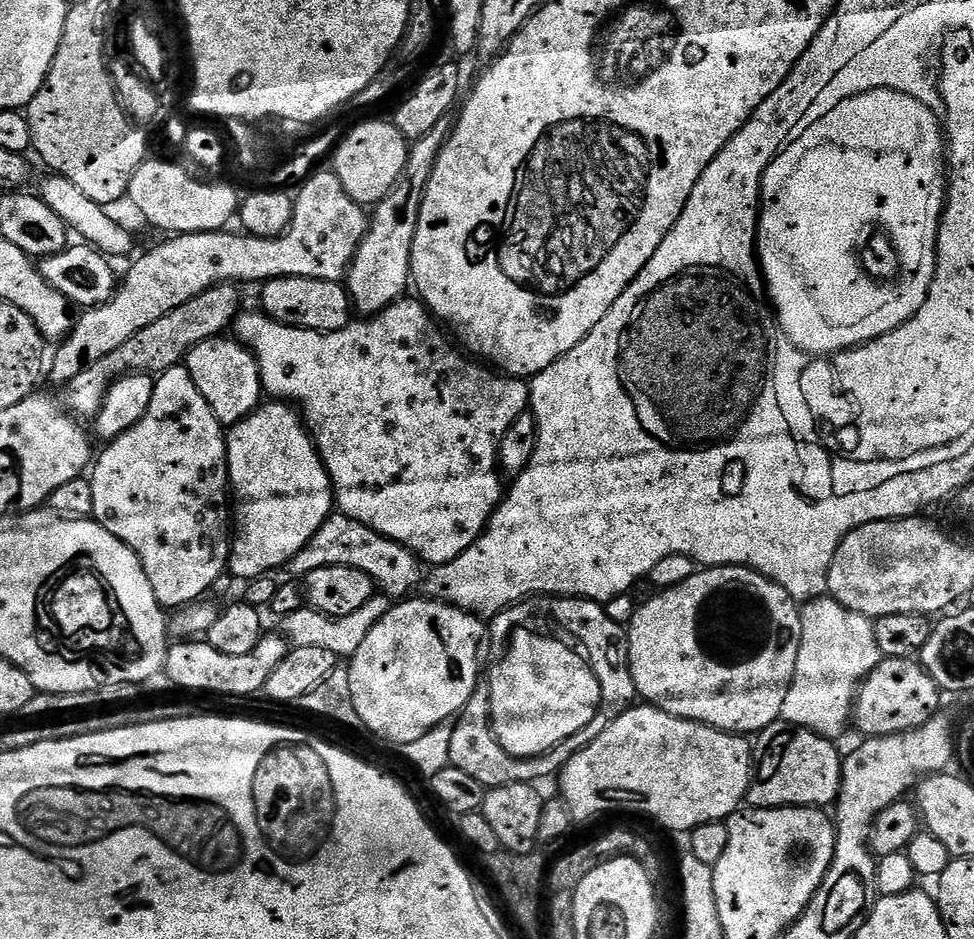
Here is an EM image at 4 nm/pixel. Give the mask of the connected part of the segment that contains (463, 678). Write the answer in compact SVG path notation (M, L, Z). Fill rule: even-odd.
M408 598L389 607L374 630L366 634L362 646L358 646L348 664L350 694L354 694L354 710L358 710L361 725L397 746L422 738L422 734L438 726L438 722L459 717L482 684L480 651L484 648L484 636L486 640L485 621L472 612L443 604L440 600L412 599L416 598Z

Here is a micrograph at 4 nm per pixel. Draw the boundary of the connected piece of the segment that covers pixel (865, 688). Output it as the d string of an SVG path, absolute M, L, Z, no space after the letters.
M881 659L880 665L860 685L854 705L854 724L865 733L865 737L893 736L908 732L926 723L937 715L942 693L930 678L924 665L915 659Z

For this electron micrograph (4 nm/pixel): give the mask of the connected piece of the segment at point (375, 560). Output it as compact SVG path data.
M343 514L330 515L326 522L322 522L318 534L314 534L314 538L310 538L310 542L306 542L306 546L298 550L298 554L294 554L294 558L286 565L286 572L292 578L307 578L314 570L322 570L326 566L350 566L370 574L377 589L389 598L404 598L415 593L412 591L415 588L417 591L422 580L422 561L415 552Z

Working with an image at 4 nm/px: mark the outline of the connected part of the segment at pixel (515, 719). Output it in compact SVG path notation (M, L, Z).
M527 626L516 628L509 637L506 647L508 647L508 650L504 658L493 666L490 672L490 682L488 682L489 700L491 702L492 732L498 738L499 745L512 757L516 759L532 759L535 756L541 756L547 752L551 752L554 746L560 745L562 741L570 739L574 734L592 722L598 710L598 705L600 705L601 702L601 686L585 655L582 655L575 647L572 647L572 649L558 639L534 632L528 629Z

